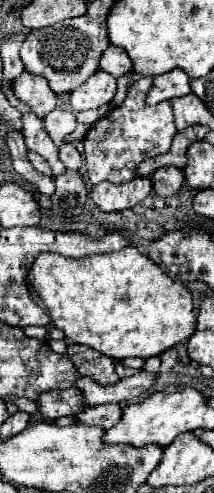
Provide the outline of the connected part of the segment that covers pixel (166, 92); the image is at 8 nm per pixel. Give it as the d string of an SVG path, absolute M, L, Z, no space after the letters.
M172 70L168 74L162 74L162 76L154 78L154 86L148 92L146 104L154 106L162 100L170 100L170 98L176 98L176 96L186 96L190 92L192 90L190 90L188 74L184 70Z

